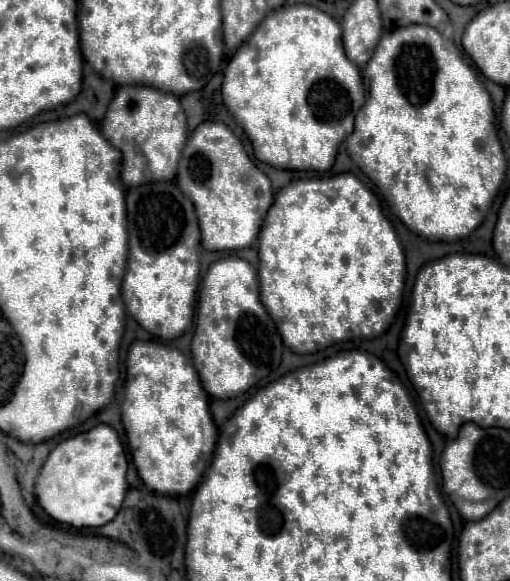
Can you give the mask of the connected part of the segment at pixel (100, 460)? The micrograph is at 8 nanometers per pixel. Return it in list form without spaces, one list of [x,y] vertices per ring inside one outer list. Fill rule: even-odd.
[[[97,425],[87,433],[61,441],[47,457],[35,485],[39,505],[47,515],[73,527],[101,527],[117,515],[127,493],[127,459],[117,431]]]

